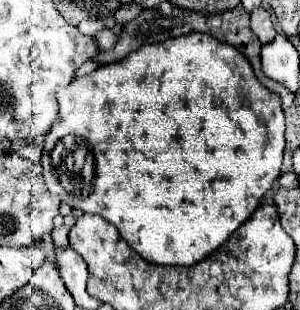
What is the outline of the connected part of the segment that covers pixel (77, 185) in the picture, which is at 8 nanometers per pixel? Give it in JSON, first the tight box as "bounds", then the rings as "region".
{"bounds":[42,32,284,266],"region":[[[194,32],[178,38],[170,38],[162,44],[142,46],[138,52],[132,52],[120,62],[98,66],[92,74],[72,80],[68,86],[56,90],[58,100],[58,118],[46,134],[42,148],[42,170],[46,186],[52,194],[58,194],[62,202],[72,208],[80,208],[88,214],[98,214],[112,222],[120,236],[138,252],[144,260],[164,266],[190,266],[198,260],[216,252],[232,234],[238,230],[246,218],[258,208],[262,196],[274,186],[280,176],[282,154],[284,154],[284,112],[280,106],[278,94],[264,88],[254,72],[250,62],[230,44],[218,42],[210,34]]]}

